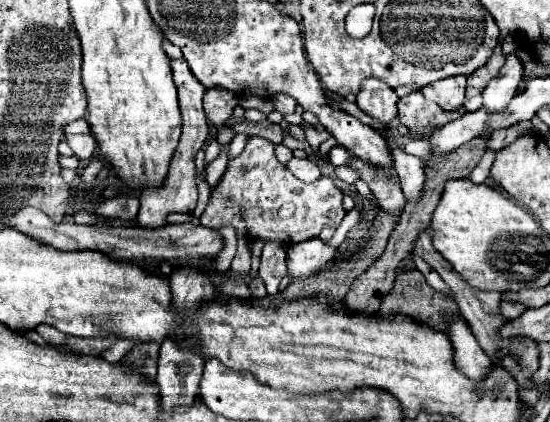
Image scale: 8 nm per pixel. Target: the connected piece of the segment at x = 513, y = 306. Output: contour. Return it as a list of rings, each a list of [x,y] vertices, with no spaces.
[[[501,302],[501,314],[509,320],[519,318],[521,312],[525,312],[525,308],[521,306],[521,302]]]

